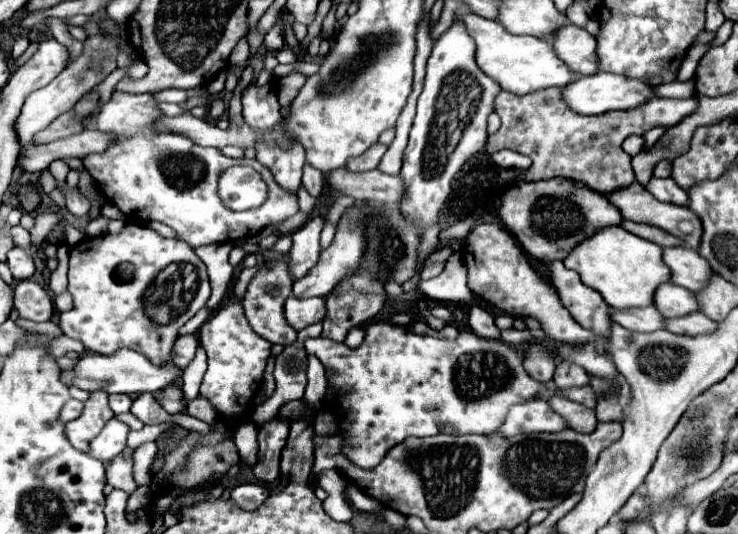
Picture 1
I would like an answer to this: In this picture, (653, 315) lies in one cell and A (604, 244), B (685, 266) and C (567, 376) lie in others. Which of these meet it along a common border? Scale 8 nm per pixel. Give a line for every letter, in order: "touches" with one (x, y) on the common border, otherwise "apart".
A: touches (630, 306)
B: apart
C: apart

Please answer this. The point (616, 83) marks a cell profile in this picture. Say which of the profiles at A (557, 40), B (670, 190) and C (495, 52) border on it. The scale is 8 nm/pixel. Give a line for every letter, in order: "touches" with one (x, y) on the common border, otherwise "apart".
A: touches (587, 75)
B: apart
C: touches (568, 83)

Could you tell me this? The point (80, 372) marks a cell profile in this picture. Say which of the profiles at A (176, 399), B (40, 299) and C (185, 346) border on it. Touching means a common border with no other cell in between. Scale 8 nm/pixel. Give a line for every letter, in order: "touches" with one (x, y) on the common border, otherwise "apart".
A: touches (166, 387)
B: apart
C: touches (176, 366)

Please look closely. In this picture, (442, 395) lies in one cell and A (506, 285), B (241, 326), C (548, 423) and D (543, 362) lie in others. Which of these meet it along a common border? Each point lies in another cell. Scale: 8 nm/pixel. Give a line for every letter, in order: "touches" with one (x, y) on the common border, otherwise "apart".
A: apart
B: apart
C: touches (513, 406)
D: touches (528, 373)

